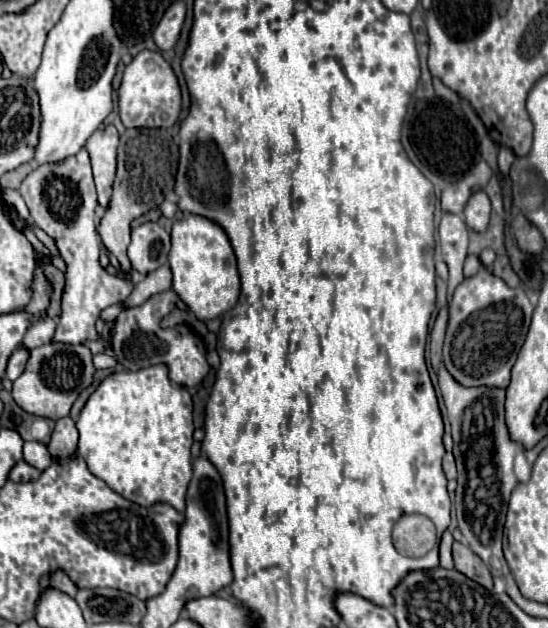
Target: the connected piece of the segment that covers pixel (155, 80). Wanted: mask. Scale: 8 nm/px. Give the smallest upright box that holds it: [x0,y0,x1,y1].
[117,51,181,129]

